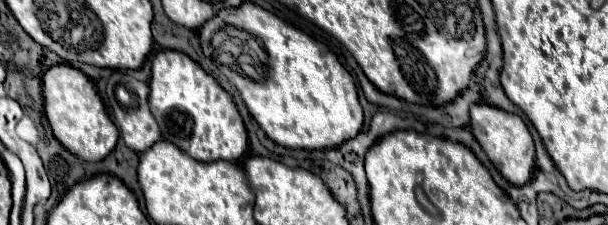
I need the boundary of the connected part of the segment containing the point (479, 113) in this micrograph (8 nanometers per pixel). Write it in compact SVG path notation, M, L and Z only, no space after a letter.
M477 103L471 107L471 131L483 151L487 153L495 169L513 185L525 185L529 183L533 169L535 169L535 145L529 129L521 121L519 115L507 113L503 109L497 109L487 103Z

